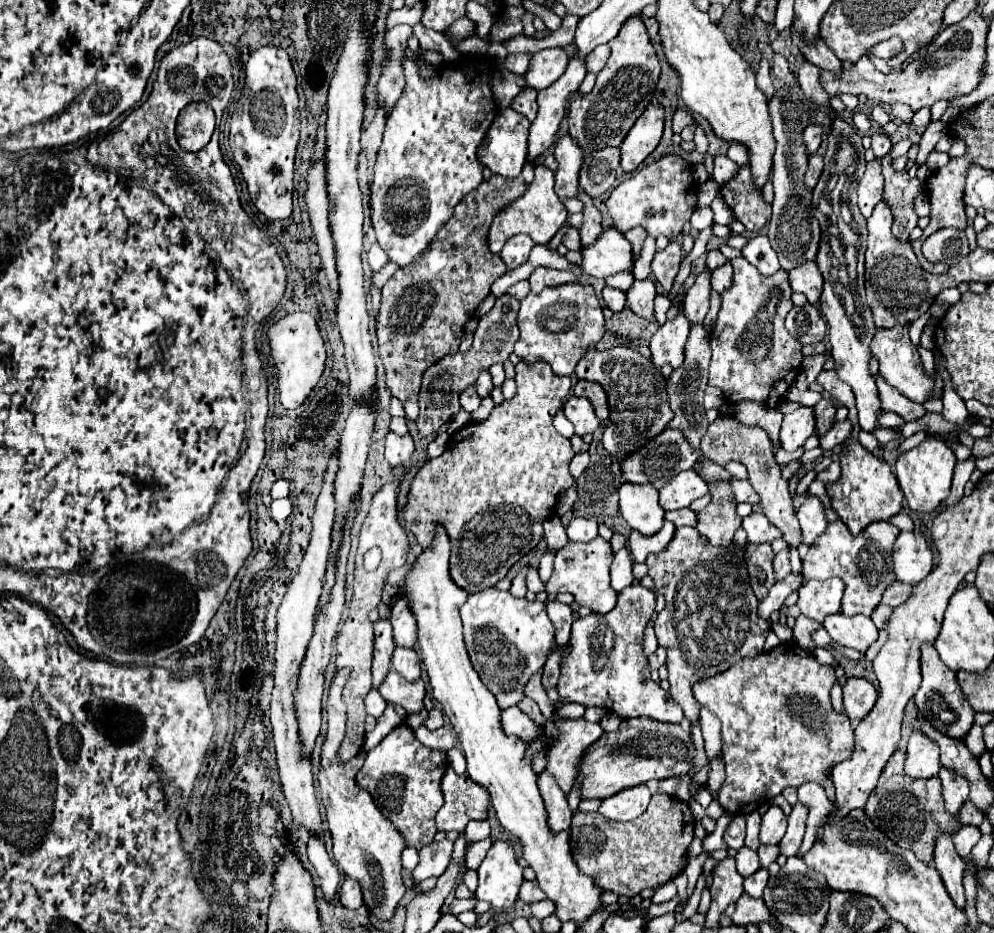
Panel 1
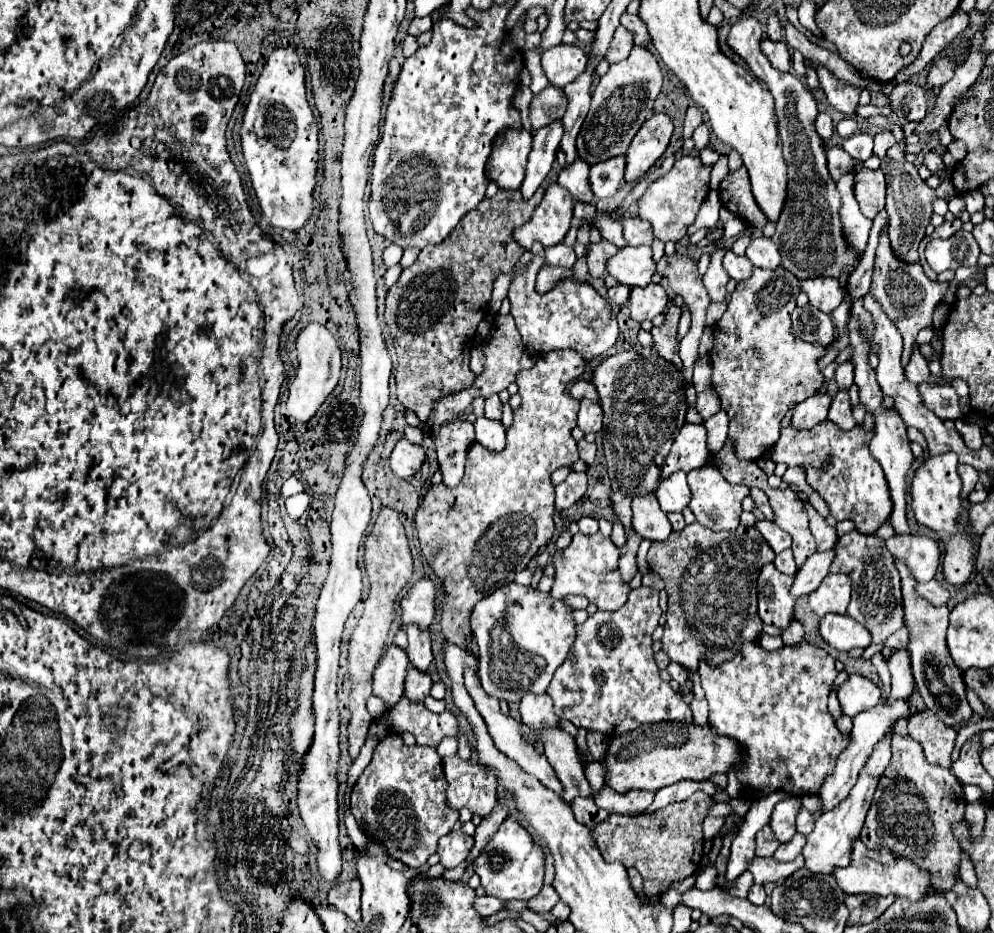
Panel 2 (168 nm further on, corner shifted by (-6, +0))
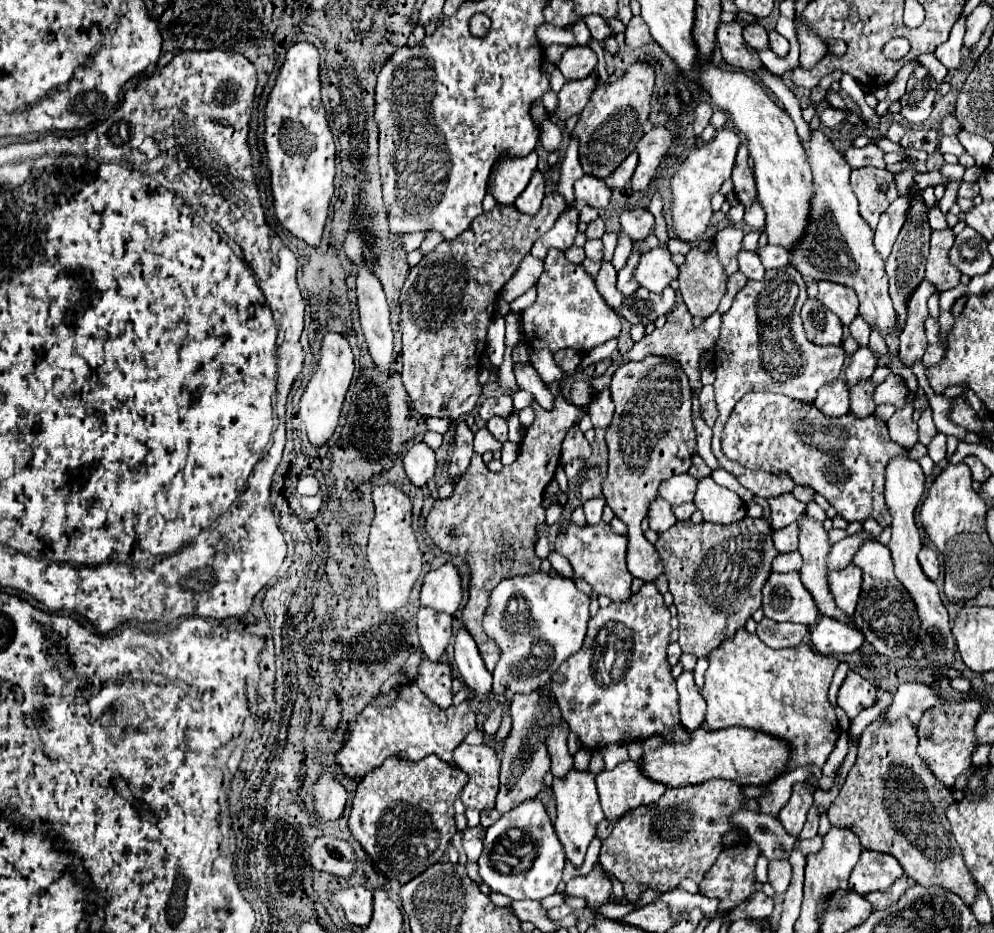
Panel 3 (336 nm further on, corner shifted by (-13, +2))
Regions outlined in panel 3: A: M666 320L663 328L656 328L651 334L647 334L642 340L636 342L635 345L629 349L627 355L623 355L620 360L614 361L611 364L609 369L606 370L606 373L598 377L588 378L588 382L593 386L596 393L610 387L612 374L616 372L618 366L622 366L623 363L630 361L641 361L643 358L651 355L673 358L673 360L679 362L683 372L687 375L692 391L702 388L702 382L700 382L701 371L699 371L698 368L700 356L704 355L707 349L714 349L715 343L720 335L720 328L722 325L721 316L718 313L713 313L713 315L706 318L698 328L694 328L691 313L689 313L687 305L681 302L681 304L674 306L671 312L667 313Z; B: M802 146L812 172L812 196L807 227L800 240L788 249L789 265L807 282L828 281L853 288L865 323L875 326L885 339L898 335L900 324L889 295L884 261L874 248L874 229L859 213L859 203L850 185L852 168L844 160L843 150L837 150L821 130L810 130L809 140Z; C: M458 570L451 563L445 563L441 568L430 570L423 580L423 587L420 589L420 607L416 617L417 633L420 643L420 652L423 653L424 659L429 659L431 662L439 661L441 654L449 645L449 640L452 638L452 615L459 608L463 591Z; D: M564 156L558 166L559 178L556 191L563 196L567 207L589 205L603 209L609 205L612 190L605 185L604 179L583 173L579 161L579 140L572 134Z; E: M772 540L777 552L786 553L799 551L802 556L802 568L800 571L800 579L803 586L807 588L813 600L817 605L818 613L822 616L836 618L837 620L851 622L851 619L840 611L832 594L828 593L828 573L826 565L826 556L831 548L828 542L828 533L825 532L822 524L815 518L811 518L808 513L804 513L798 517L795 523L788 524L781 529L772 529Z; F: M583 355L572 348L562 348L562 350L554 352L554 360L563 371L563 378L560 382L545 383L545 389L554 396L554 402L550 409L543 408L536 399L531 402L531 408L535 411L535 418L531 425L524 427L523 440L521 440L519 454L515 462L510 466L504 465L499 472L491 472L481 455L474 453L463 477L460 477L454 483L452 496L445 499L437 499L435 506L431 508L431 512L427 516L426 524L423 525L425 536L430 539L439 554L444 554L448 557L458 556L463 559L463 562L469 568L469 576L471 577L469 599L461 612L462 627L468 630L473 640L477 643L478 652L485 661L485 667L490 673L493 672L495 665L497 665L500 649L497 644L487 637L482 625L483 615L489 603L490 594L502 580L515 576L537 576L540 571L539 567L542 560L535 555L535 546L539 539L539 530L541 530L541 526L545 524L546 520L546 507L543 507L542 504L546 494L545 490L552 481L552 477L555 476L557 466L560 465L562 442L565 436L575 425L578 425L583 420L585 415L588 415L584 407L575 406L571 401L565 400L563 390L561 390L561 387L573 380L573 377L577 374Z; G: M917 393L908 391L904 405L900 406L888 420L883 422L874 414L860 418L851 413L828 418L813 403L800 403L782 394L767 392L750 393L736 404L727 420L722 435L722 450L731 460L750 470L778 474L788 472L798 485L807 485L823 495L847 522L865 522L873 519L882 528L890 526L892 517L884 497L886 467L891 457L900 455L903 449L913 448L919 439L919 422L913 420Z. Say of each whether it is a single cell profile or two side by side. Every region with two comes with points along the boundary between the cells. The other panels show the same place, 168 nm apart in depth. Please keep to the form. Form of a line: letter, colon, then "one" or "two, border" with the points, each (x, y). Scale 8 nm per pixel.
A: one
B: one
C: two, border (420, 607), (428, 607), (451, 615)
D: two, border (584, 174), (573, 184), (573, 197), (576, 203)
E: two, border (796, 520), (798, 526), (798, 550)
F: one
G: two, border (886, 423), (889, 436), (903, 448)

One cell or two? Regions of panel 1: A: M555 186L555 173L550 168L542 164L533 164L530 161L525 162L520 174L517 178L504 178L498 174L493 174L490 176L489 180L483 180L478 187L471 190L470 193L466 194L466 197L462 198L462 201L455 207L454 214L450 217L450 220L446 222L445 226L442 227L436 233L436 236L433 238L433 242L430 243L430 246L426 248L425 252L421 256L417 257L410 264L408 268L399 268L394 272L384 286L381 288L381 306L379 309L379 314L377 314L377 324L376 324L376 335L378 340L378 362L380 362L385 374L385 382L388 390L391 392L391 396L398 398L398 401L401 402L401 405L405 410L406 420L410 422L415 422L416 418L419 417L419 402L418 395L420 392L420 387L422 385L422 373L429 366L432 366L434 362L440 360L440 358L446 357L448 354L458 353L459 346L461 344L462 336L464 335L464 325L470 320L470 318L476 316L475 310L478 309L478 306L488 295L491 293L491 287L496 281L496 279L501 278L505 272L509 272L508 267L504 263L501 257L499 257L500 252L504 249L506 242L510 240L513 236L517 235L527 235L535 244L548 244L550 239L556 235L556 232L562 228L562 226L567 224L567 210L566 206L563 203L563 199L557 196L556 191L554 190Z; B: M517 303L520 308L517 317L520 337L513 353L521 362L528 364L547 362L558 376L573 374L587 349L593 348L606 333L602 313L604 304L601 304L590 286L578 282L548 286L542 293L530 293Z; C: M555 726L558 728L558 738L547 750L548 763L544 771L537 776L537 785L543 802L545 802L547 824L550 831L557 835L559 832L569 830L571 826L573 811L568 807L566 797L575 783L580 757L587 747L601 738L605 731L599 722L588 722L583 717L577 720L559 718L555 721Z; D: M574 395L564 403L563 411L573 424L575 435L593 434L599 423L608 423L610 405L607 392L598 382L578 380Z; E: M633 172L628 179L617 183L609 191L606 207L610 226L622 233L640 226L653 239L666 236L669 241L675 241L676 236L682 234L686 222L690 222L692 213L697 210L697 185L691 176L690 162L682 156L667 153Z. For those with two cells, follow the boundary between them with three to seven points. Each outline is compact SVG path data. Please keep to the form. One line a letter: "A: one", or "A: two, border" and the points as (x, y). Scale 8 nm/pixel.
A: two, border (534, 165), (532, 179), (523, 192), (490, 222), (487, 244), (489, 250), (498, 255)
B: one
C: two, border (544, 771), (546, 770), (567, 794)
D: two, border (574, 395), (585, 397), (590, 402), (595, 416), (600, 421)
E: one

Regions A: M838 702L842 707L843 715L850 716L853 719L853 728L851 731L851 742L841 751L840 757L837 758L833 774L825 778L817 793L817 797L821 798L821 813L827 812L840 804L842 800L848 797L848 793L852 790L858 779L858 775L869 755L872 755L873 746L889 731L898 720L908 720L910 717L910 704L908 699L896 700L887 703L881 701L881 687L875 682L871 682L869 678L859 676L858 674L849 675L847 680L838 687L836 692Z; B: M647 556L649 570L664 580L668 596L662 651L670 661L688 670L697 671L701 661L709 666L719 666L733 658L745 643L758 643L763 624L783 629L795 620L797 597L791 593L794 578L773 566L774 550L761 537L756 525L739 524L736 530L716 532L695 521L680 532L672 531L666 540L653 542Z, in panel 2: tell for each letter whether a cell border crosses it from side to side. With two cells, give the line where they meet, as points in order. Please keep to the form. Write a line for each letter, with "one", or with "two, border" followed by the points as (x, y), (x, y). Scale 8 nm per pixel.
A: two, border (881, 701), (870, 709), (860, 711), (853, 719)
B: two, border (772, 563), (766, 563), (761, 568), (756, 581), (757, 616), (763, 623)

